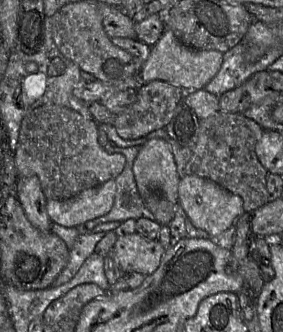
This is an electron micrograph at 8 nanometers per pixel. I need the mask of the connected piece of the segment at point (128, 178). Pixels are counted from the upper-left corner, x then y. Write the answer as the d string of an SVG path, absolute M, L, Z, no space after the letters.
M109 140L103 149L110 154L122 154L125 157L125 166L115 178L116 193L111 210L103 216L78 225L76 228L79 234L90 234L94 227L108 221L124 222L128 219L137 220L142 217L155 220L152 212L144 206L133 173L133 163L140 147L118 147L113 141Z

